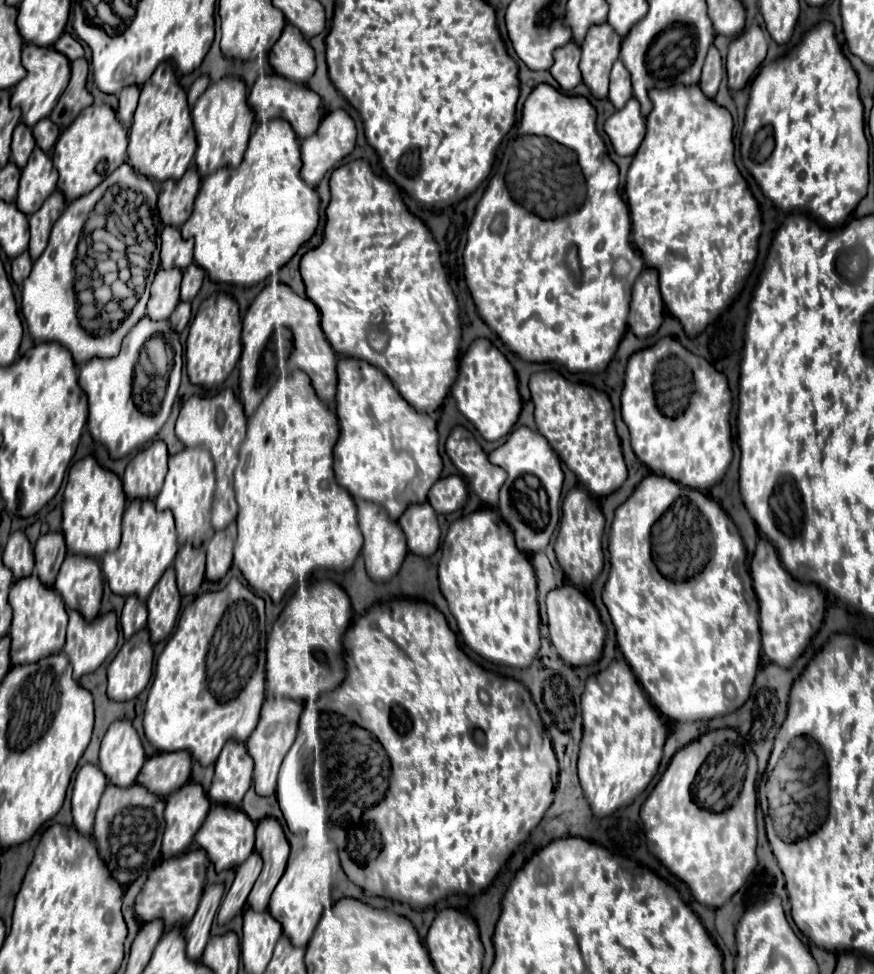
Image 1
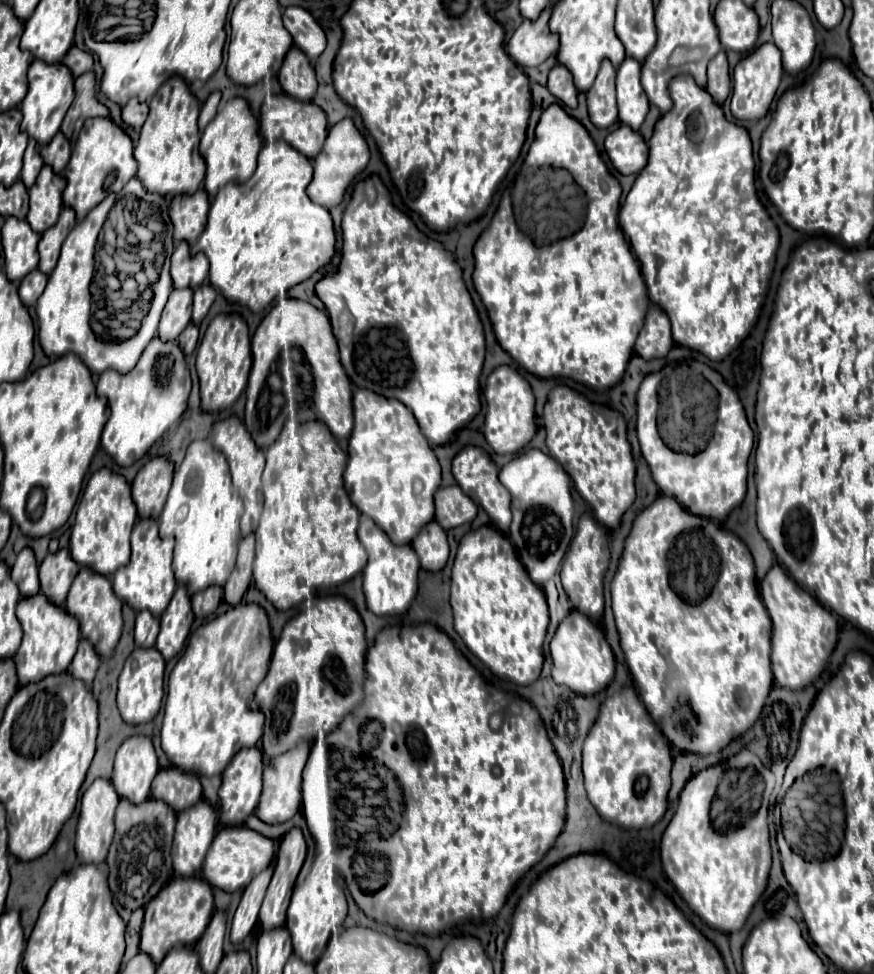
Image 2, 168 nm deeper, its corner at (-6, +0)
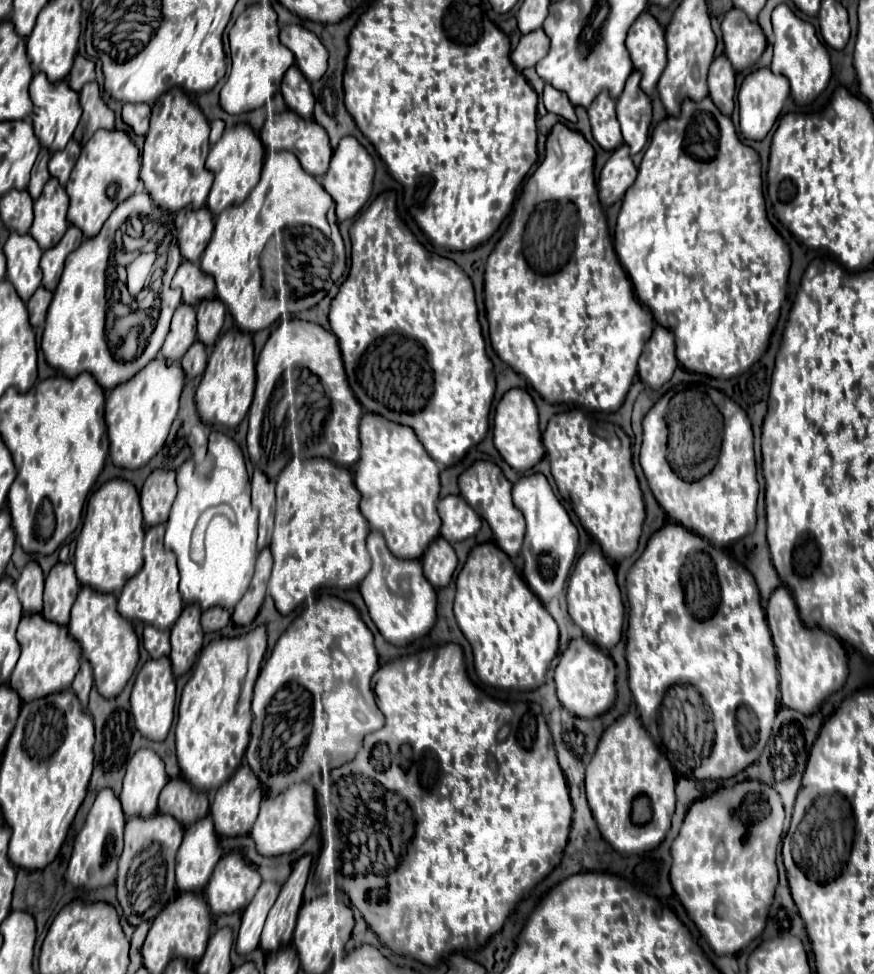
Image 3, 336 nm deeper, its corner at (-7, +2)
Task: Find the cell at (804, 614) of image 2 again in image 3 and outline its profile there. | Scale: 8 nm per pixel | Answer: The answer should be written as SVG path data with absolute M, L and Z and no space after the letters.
M779 587L779 591L771 595L767 603L767 623L777 647L781 701L787 709L795 709L809 717L829 695L845 685L849 675L845 649L837 639L831 639L831 635L823 635L823 631L807 631L807 627L803 627L797 615L797 605L785 587Z

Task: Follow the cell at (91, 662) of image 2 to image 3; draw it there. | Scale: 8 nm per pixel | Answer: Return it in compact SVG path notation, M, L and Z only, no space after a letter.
M81 659L81 669L79 669L79 673L71 685L71 691L77 695L83 709L87 709L87 699L89 699L91 687L93 687L93 669L85 659Z

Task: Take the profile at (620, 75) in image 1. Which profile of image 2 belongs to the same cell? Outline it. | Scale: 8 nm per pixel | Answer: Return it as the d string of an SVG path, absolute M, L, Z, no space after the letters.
M632 57L622 61L616 75L616 91L620 121L638 131L648 113L648 97L640 83L640 61Z

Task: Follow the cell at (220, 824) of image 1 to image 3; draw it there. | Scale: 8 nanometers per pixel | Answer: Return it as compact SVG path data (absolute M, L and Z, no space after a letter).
M239 851L223 855L223 863L215 867L211 883L207 883L207 903L215 917L243 911L261 885L261 875L251 867Z

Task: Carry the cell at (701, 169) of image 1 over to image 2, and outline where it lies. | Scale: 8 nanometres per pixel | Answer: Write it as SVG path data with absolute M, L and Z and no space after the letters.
M690 75L674 77L668 91L674 107L654 125L654 135L648 141L648 163L620 209L620 225L640 261L650 301L660 305L672 321L674 341L704 353L708 359L722 359L758 319L774 269L778 229L756 195L748 131L728 121L722 107Z

